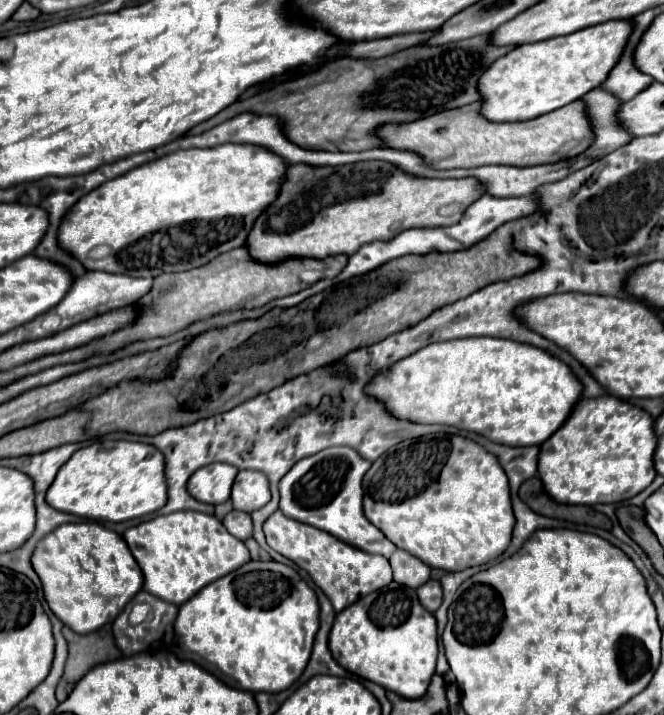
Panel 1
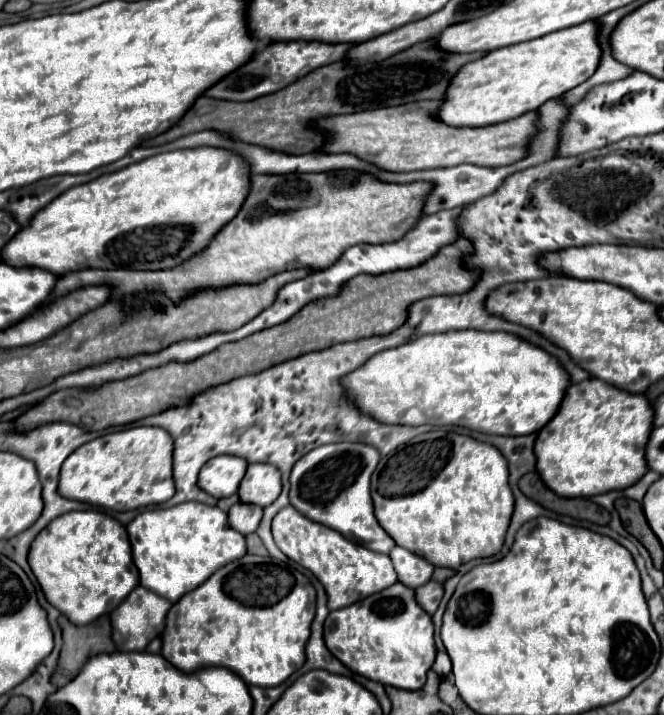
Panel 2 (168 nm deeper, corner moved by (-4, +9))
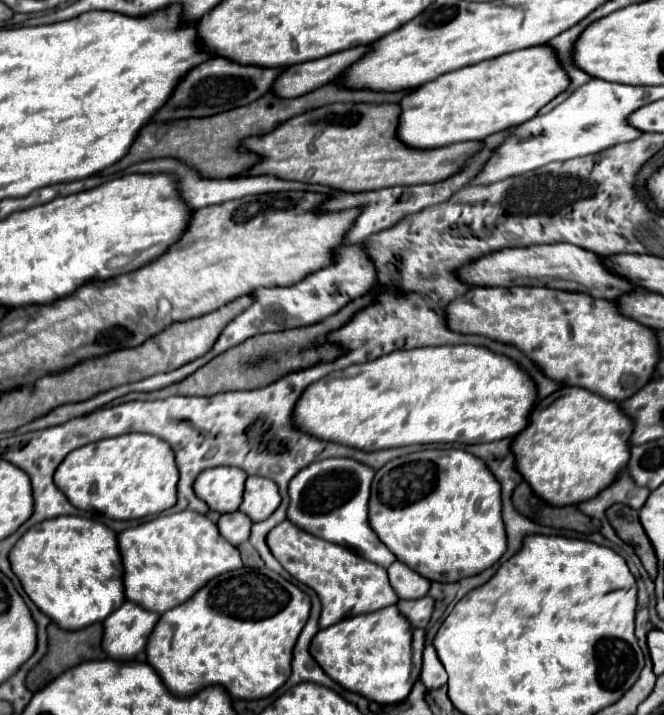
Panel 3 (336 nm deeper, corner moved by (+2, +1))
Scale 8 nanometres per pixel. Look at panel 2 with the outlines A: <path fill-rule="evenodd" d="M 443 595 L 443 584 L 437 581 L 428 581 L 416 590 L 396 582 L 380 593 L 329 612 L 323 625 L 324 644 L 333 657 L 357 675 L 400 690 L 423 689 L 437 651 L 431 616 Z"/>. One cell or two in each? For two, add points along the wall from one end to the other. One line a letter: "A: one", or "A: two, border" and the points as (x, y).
A: two, border (415, 590), (415, 600), (431, 615)

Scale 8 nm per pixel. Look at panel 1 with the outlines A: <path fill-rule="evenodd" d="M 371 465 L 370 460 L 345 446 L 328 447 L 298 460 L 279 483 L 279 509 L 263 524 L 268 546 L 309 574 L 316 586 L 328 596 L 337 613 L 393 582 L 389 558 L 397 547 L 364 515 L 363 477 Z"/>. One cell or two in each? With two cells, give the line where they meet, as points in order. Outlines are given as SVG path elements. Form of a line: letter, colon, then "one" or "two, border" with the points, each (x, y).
A: two, border (278, 509), (290, 518), (324, 529), (349, 545), (367, 552), (379, 553), (388, 559)

